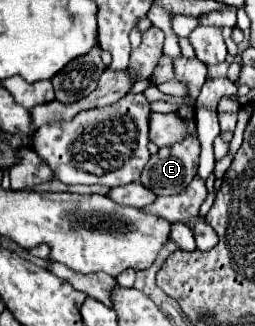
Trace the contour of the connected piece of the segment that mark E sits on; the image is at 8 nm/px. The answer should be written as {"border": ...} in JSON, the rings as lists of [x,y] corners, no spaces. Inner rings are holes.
{"border":[[[196,135],[172,147],[162,147],[146,163],[140,181],[156,195],[176,195],[186,189],[198,173],[198,155],[200,145]]]}

